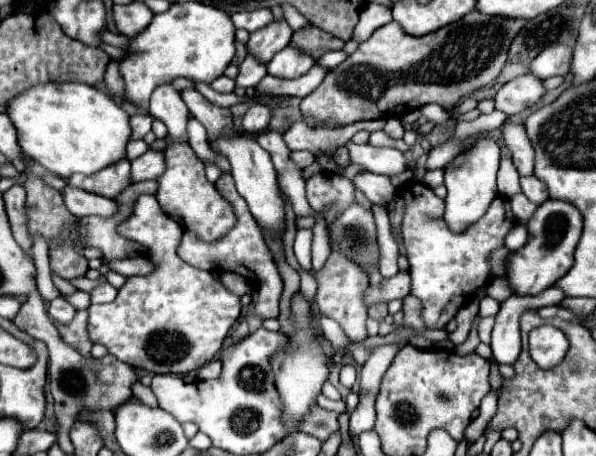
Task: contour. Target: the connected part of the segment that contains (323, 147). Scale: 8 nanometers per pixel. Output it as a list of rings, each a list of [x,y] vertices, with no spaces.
[[[374,119],[359,121],[347,127],[337,127],[337,129],[315,129],[309,127],[305,121],[297,121],[285,135],[285,143],[289,145],[291,151],[307,149],[313,155],[333,155],[333,151],[341,145],[345,145],[357,131],[367,130],[370,133],[382,130],[386,119]]]

